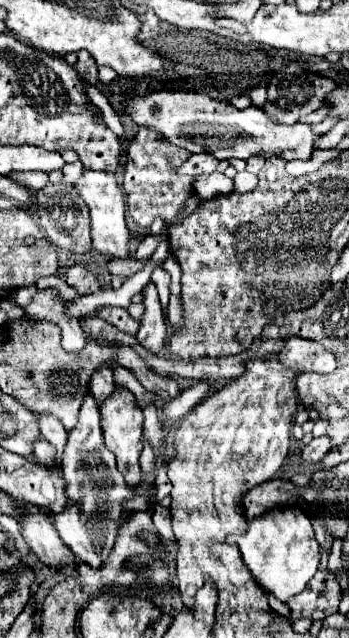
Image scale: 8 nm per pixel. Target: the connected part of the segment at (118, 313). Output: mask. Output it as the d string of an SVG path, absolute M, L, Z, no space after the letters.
M105 305L105 309L99 309L97 315L99 315L101 319L105 319L107 323L115 325L117 329L125 331L125 333L133 333L133 335L135 335L135 333L139 331L139 321L133 319L133 317L129 315L129 311L123 309L123 307L111 307L111 305Z

